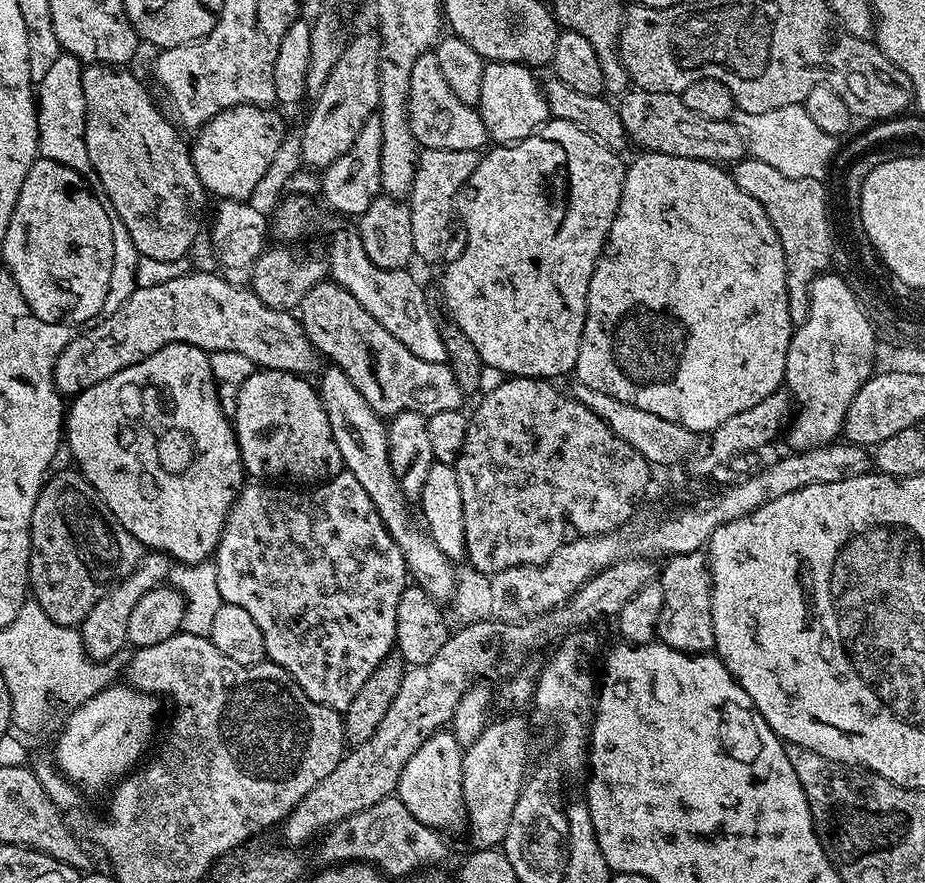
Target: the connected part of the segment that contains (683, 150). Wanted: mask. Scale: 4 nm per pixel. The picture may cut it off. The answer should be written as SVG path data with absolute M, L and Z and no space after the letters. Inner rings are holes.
M629 90L619 97L618 111L629 141L645 152L674 154L678 158L705 160L721 166L735 165L748 152L748 141L739 123L731 119L702 118L702 114L694 114L675 92Z

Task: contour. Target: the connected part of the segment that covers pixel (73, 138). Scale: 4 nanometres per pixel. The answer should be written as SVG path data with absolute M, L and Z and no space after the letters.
M61 54L51 64L46 78L38 82L36 97L36 117L38 118L38 138L40 139L39 155L53 159L62 166L70 167L81 176L93 175L90 166L90 154L86 154L84 141L84 119L86 118L86 94L82 94L82 74L85 65L78 58Z

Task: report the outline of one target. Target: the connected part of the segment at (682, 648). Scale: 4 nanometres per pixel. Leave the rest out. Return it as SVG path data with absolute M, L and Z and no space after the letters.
M707 551L687 552L667 557L668 565L658 572L658 582L662 586L662 615L658 618L656 640L679 652L708 654L716 647L714 642L714 614L712 613L712 575L708 569Z

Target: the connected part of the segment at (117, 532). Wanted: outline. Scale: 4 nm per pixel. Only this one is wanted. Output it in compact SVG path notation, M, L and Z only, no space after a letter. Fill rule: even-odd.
M78 470L71 471L53 471L34 502L28 586L31 599L54 622L76 628L102 594L135 570L146 549L118 518L114 518L88 479Z

